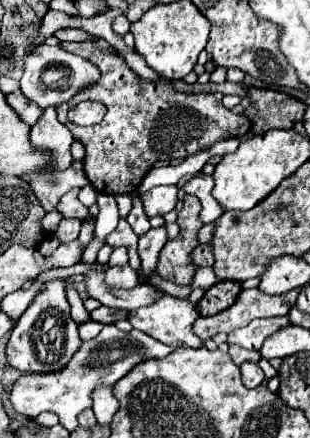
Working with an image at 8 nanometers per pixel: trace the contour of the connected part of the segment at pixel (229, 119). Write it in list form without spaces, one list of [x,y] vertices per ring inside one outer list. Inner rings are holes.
[[[61,42],[61,48],[91,60],[101,70],[101,78],[95,86],[57,108],[59,122],[85,146],[85,174],[99,194],[131,194],[157,160],[193,156],[221,140],[241,138],[251,128],[251,120],[245,114],[233,114],[217,102],[213,94],[183,94],[173,90],[169,82],[145,82],[125,64],[125,60],[97,50],[91,42]],[[81,100],[105,104],[105,118],[95,126],[77,126],[69,122],[67,112]]]

